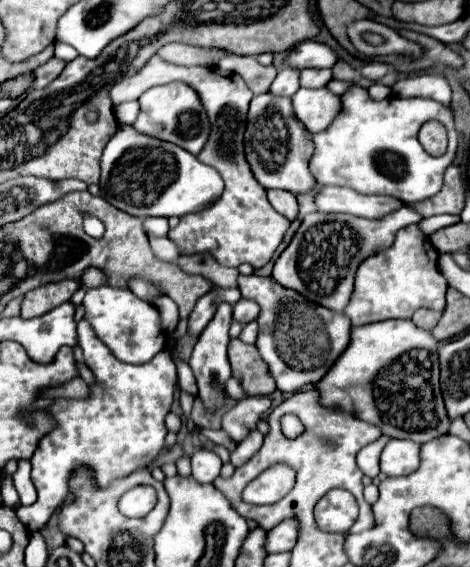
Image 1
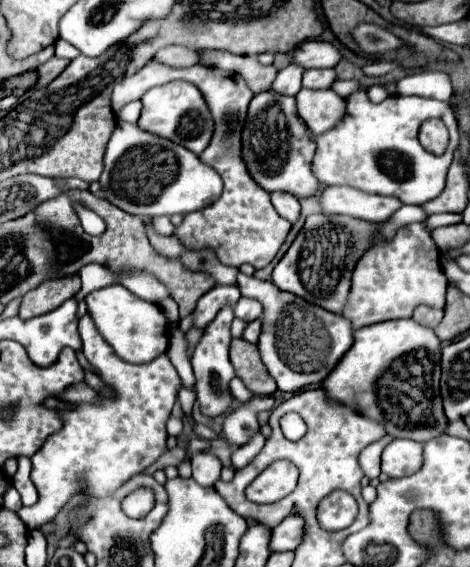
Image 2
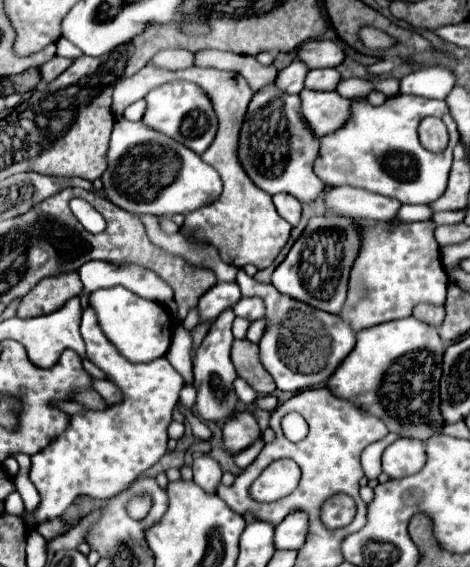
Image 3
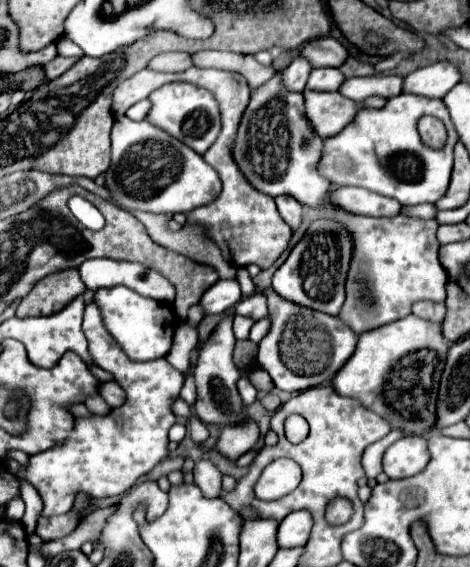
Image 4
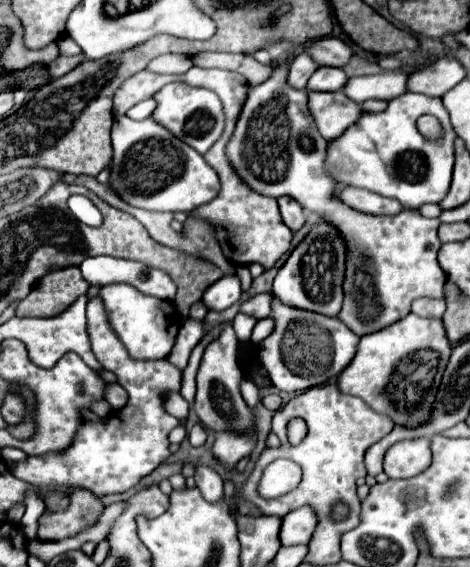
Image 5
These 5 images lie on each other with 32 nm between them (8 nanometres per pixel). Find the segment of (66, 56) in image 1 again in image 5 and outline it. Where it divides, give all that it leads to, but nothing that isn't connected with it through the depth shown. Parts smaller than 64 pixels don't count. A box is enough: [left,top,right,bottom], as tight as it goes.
[58,37,82,56]

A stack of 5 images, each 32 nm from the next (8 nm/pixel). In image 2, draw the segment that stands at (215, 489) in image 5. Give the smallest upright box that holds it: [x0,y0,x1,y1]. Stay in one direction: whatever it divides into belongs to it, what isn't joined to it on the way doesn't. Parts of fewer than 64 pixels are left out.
[192,452,222,488]

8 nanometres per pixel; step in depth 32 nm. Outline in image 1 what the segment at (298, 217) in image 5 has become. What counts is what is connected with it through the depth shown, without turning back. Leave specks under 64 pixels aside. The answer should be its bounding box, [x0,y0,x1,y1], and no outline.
[268,190,298,222]

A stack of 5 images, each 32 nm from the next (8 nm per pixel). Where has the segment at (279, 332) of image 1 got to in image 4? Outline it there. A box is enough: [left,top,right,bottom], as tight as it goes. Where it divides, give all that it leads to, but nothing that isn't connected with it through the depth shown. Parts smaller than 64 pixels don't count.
[236,268,358,392]

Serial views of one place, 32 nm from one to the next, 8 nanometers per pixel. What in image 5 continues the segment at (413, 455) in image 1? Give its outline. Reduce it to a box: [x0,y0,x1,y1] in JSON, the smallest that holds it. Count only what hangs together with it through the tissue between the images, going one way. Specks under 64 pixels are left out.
[384,438,432,478]

